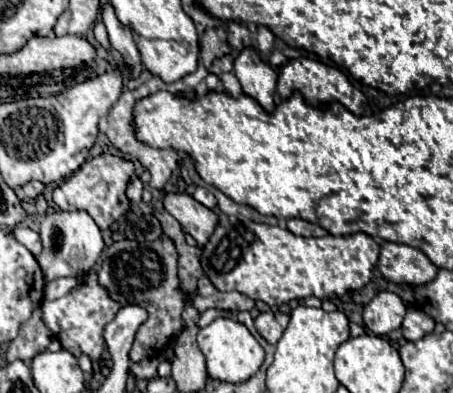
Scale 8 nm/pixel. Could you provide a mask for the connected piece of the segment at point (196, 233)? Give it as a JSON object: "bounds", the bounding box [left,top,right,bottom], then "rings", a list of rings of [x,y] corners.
{"bounds":[162,193,218,247],"rings":[[[166,193],[162,203],[164,209],[184,227],[184,231],[188,231],[196,239],[198,247],[204,247],[218,223],[214,211],[198,203],[188,193]]]}

